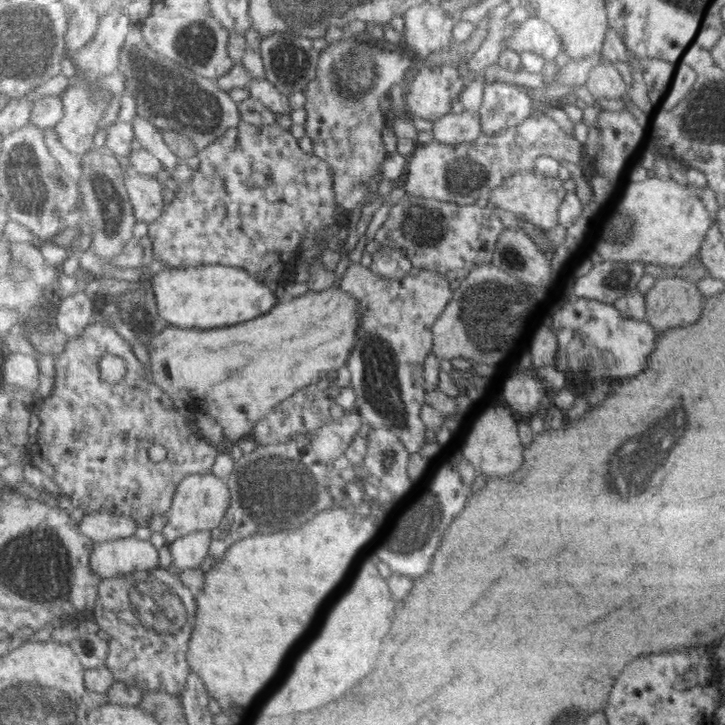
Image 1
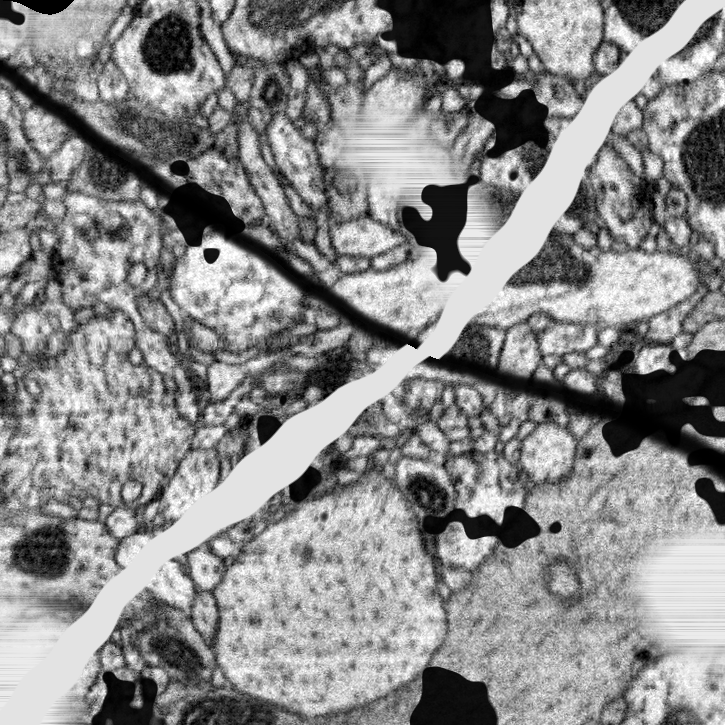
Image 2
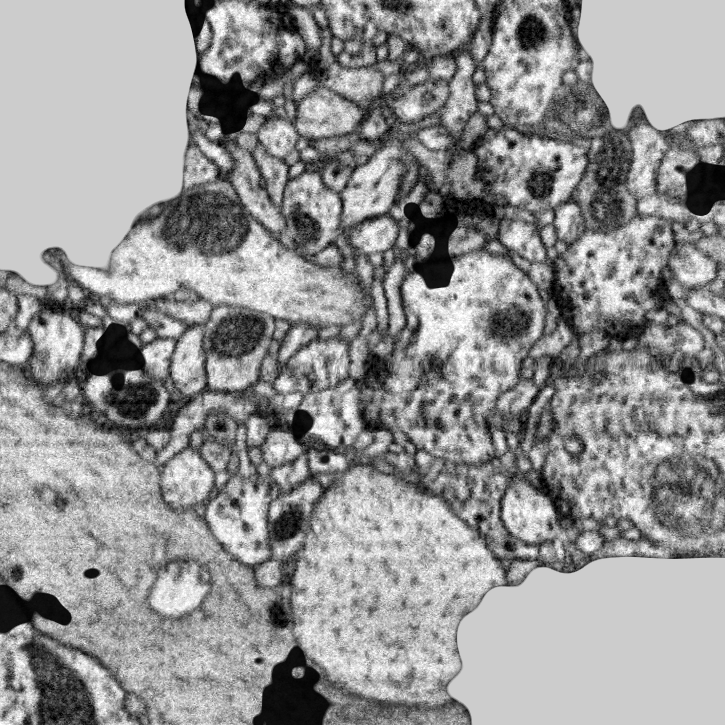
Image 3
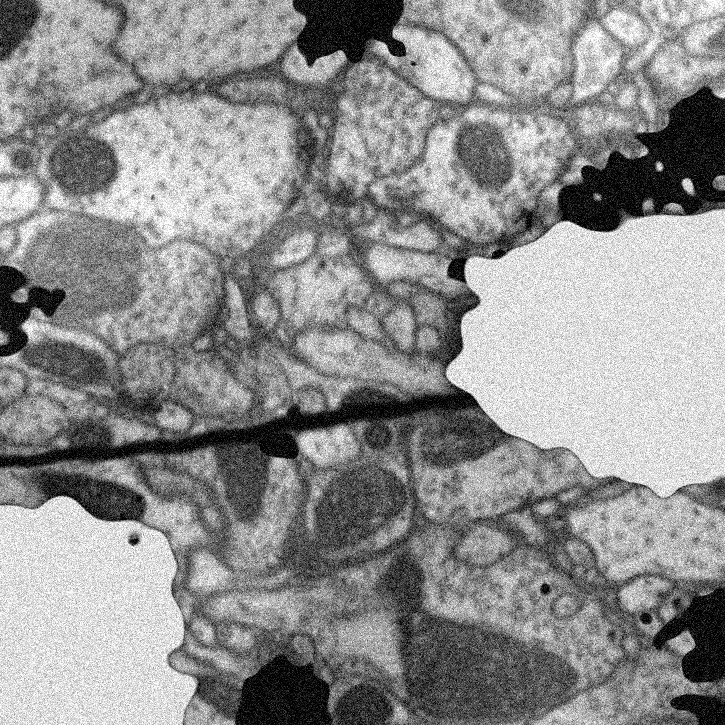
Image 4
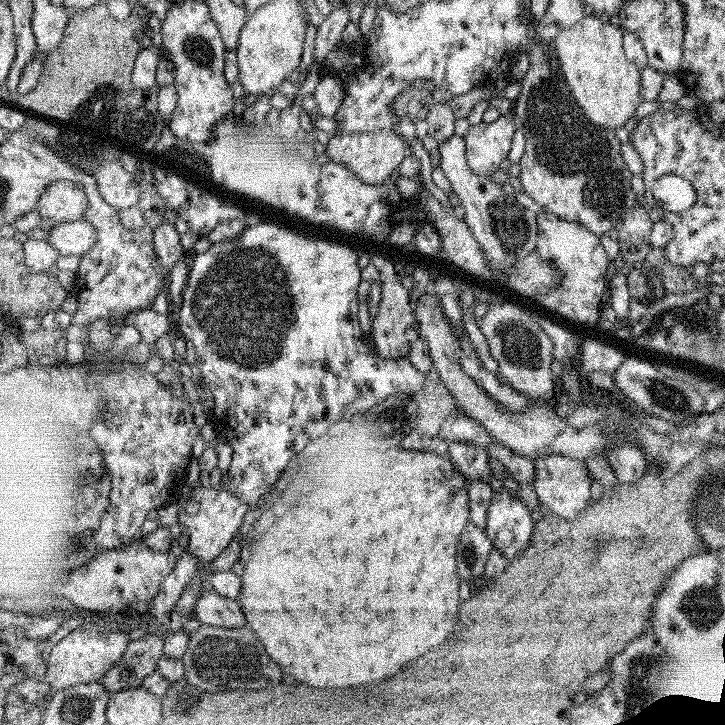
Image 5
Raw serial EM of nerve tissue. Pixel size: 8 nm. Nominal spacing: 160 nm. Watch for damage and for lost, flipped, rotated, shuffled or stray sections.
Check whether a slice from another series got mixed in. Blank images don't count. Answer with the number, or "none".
4

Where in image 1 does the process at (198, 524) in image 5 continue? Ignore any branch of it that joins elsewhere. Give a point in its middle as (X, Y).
(202, 502)

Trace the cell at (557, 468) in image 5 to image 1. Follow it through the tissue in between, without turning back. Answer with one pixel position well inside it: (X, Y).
(489, 439)

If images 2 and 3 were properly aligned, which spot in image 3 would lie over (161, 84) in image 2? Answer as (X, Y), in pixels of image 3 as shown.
(541, 76)

